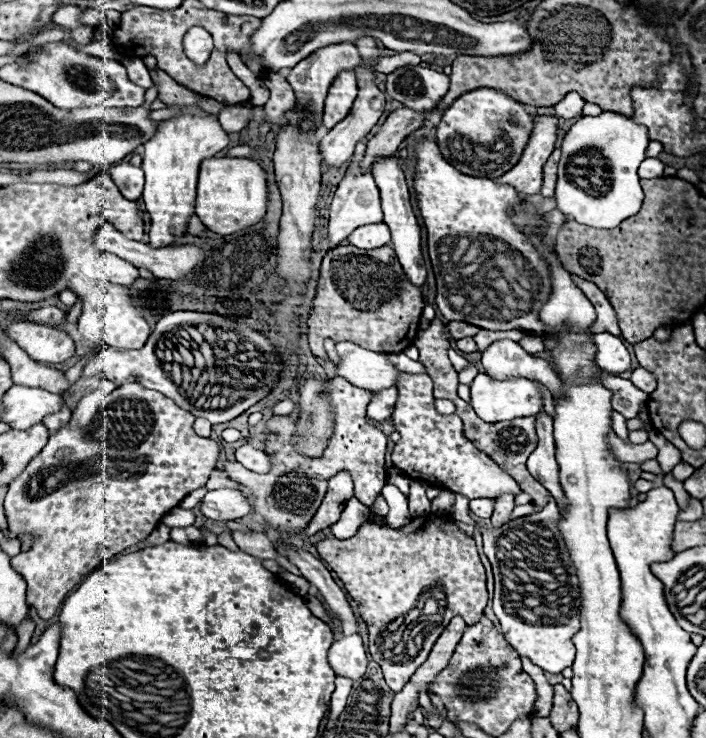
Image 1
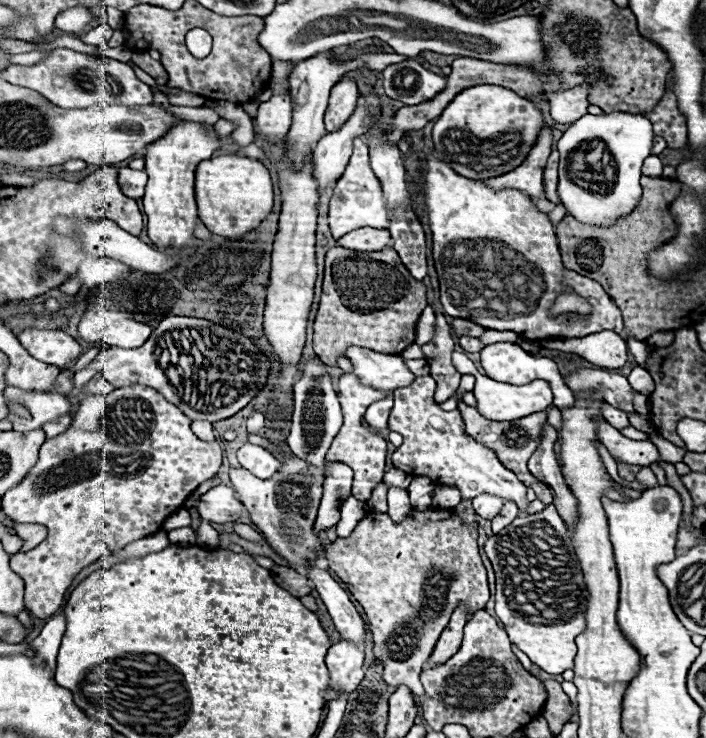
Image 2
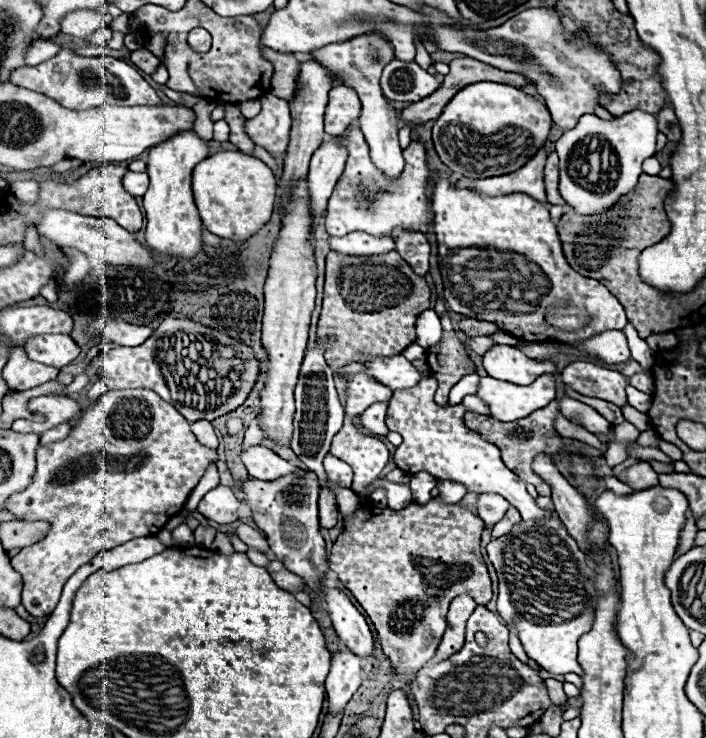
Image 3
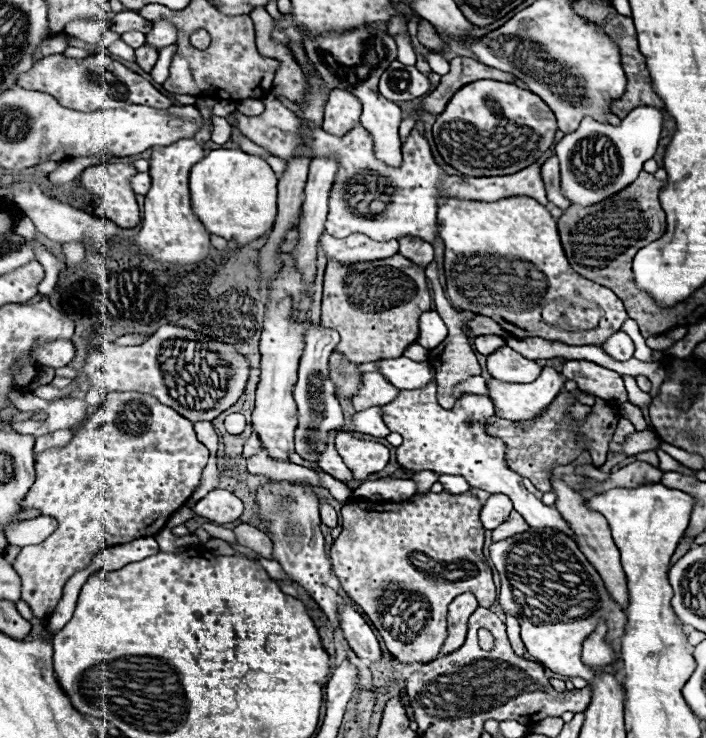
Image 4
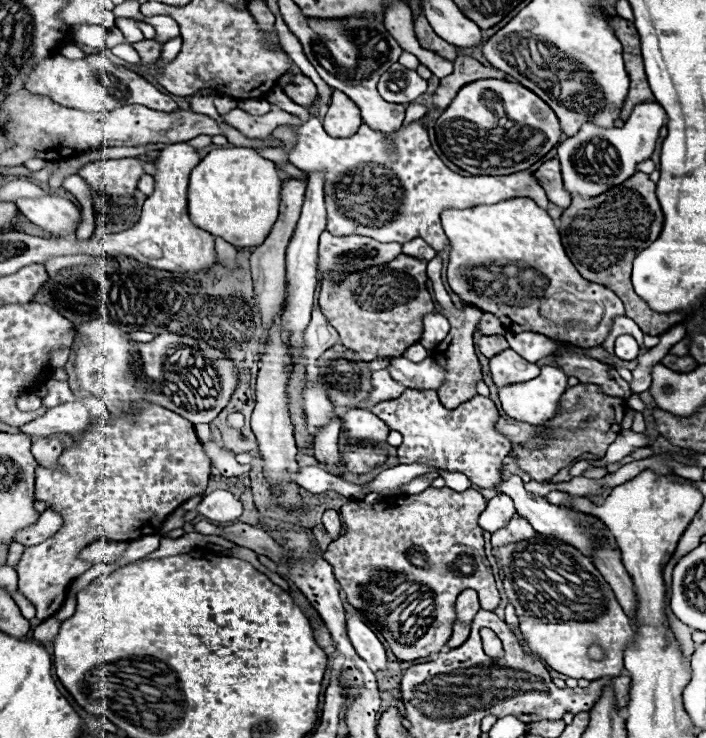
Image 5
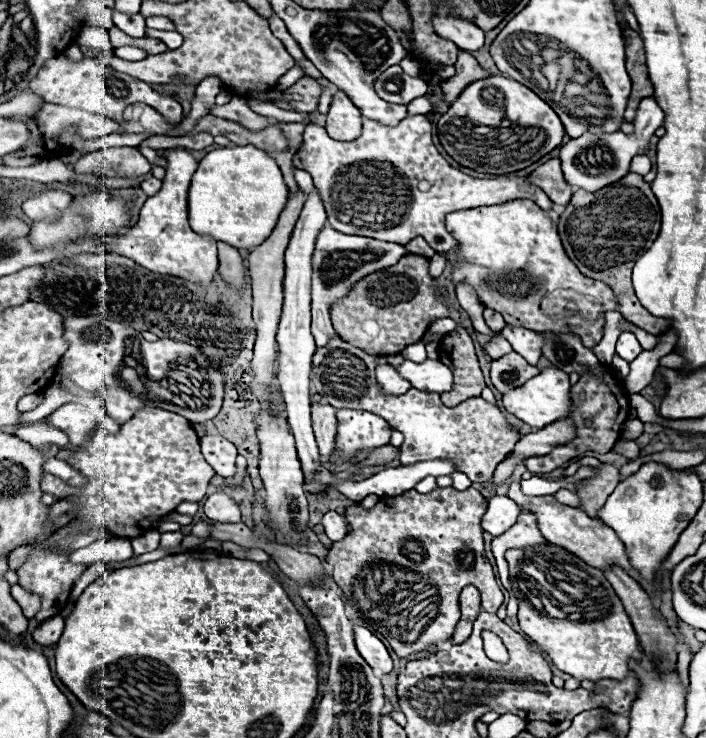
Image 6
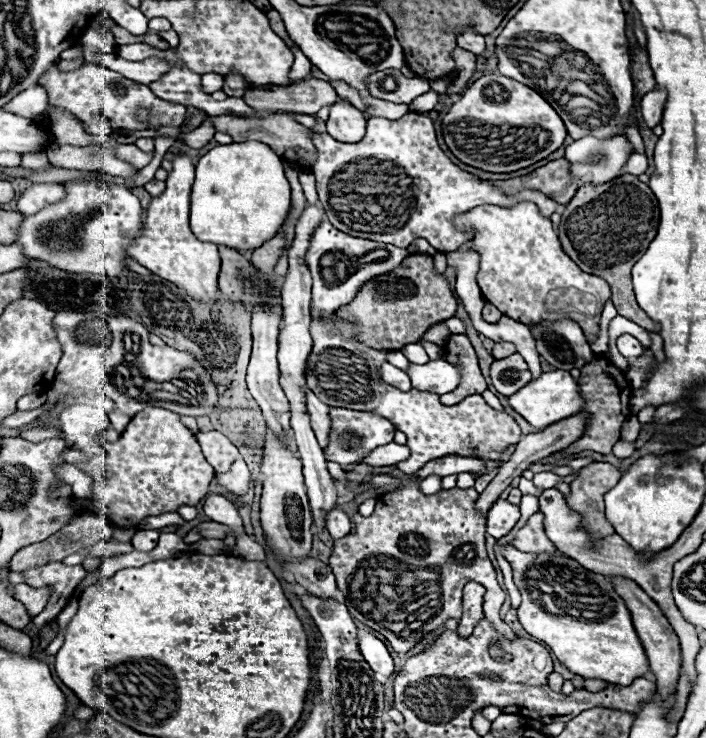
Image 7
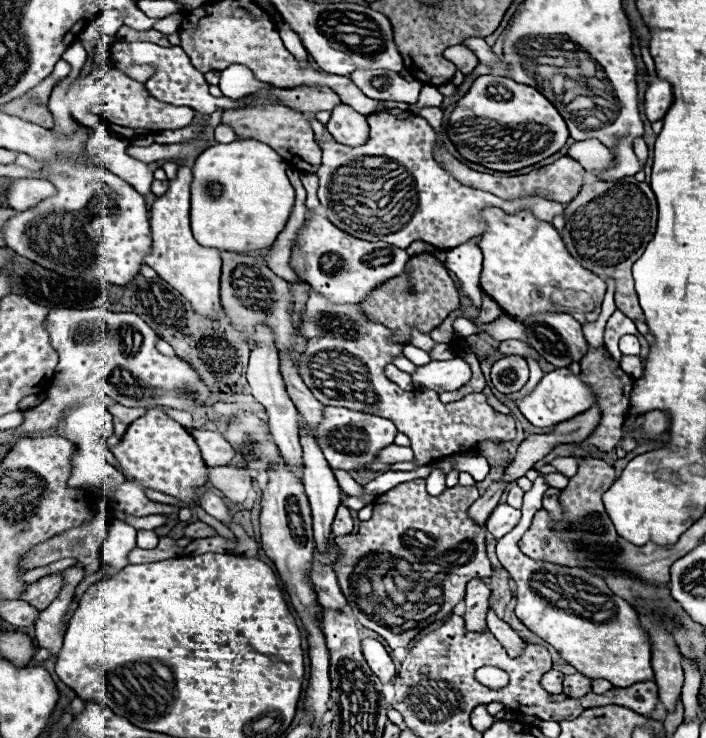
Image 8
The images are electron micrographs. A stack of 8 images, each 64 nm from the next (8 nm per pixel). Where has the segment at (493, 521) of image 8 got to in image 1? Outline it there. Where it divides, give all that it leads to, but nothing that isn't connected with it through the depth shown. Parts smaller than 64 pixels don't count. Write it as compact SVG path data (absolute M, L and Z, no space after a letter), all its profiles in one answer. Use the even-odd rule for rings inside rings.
M476 498L476 500L470 500L470 512L480 516L480 518L490 518L492 516L492 510L494 510L494 504L490 498Z

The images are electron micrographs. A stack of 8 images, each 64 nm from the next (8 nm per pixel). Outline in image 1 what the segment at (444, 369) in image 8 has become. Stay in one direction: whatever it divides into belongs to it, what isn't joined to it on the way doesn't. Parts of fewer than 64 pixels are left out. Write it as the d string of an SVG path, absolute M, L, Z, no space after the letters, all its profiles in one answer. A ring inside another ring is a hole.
M352 342L336 344L340 362L336 364L336 374L346 378L350 384L368 390L380 390L394 386L398 382L400 370L382 352L364 350Z

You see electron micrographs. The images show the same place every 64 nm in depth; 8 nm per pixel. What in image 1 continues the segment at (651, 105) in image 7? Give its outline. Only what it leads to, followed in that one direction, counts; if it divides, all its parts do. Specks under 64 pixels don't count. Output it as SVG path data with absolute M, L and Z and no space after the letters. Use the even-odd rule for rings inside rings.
M602 112L602 114L600 114L600 116L586 116L586 118L580 118L580 120L578 120L578 122L576 122L576 124L574 124L574 126L572 126L572 128L570 128L570 130L568 130L568 132L566 132L566 136L564 136L564 142L562 142L562 158L560 158L560 164L558 164L558 182L556 182L556 196L554 196L554 198L556 198L556 202L558 202L558 210L560 210L560 212L562 212L562 214L564 214L564 216L566 216L566 218L570 218L570 220L576 220L576 222L580 222L580 224L586 224L586 226L594 226L594 228L616 228L616 226L618 226L618 224L620 224L620 222L622 222L622 220L626 220L626 218L628 218L628 216L634 216L634 214L636 214L636 212L638 212L638 210L640 210L640 206L642 206L642 200L644 200L644 194L642 194L642 188L640 188L640 178L638 178L638 166L640 166L640 162L642 162L642 160L644 160L644 158L646 158L646 146L648 146L648 130L646 130L646 126L640 126L640 124L636 124L636 122L632 122L632 120L630 120L630 118L628 118L628 116L622 116L622 114L616 114L616 112ZM594 182L600 182L600 184L598 184L598 186L600 186L600 188L604 188L604 190L606 190L606 194L600 194L600 196L598 196L598 194L590 194L590 192L588 192L588 188L590 188L590 186L592 186L592 184L594 184Z

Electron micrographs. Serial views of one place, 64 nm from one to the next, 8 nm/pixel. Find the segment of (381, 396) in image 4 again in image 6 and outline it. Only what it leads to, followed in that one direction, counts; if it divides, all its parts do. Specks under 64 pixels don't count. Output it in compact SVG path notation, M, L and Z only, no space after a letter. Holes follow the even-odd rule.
M390 364L376 368L376 382L380 384L380 392L394 394L394 396L404 394L410 388L410 382L400 378L398 372Z

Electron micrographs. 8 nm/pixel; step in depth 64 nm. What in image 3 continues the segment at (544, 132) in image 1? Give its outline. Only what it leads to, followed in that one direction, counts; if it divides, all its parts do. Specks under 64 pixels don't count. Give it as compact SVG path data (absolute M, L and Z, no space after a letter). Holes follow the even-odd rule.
M540 148L524 168L518 168L512 174L496 176L496 178L480 178L480 180L470 180L462 178L456 182L458 188L470 188L478 190L488 196L500 196L508 192L524 192L540 202L546 200L544 194L544 182L542 182L542 170L546 164L546 148Z

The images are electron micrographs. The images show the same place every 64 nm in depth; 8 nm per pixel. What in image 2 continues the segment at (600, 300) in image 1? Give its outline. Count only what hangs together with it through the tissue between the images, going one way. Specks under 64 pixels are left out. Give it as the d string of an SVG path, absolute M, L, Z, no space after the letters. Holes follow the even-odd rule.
M426 154L422 188L424 210L432 232L432 258L440 282L440 304L446 316L476 320L476 324L492 330L514 330L522 336L530 336L530 340L580 338L600 330L622 332L622 316L612 298L598 282L564 268L548 216L538 212L526 194L512 188L486 188L482 180L476 182L456 174L446 162L434 158L432 154ZM564 284L592 304L590 318L576 320L572 324L558 324L548 318L548 308L554 304Z

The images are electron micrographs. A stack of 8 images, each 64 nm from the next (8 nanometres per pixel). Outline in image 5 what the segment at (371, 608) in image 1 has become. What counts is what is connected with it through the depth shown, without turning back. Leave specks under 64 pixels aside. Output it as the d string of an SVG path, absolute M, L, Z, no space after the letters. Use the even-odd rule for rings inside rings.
M426 488L420 494L404 498L384 498L374 506L362 500L342 506L340 514L346 526L344 534L338 540L332 540L324 558L332 564L334 576L342 584L350 604L364 608L364 584L368 584L368 580L376 580L380 572L400 572L400 576L420 580L420 584L432 588L432 598L436 600L436 620L428 626L426 634L416 640L416 644L402 646L394 641L388 630L384 630L385 639L398 660L408 662L440 652L452 634L452 604L462 590L476 590L482 608L494 610L498 606L500 594L484 554L484 530L478 526L478 516L484 512L484 504L486 500L482 494L472 488L466 492ZM416 552L424 554L428 562L426 568L418 568L410 562L410 558L416 558Z

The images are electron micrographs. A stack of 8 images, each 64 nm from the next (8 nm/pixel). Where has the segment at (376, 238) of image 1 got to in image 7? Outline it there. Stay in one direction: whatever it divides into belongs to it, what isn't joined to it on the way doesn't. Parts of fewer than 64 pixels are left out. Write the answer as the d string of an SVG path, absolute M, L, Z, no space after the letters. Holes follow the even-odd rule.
M322 220L322 224L312 234L310 248L306 254L306 262L314 280L312 308L316 312L324 312L324 318L328 318L336 308L348 304L358 294L364 282L372 280L378 274L394 270L406 256L408 256L406 248L396 248L392 244L372 242L366 238L354 238L350 234L336 230L328 220Z

